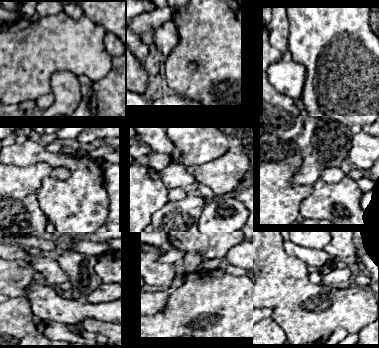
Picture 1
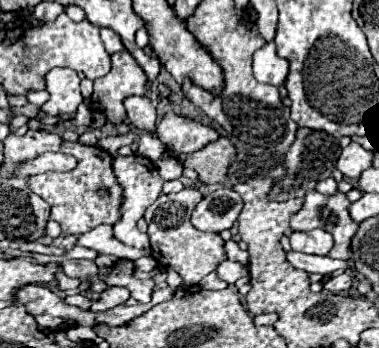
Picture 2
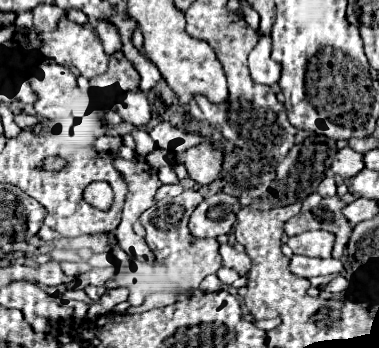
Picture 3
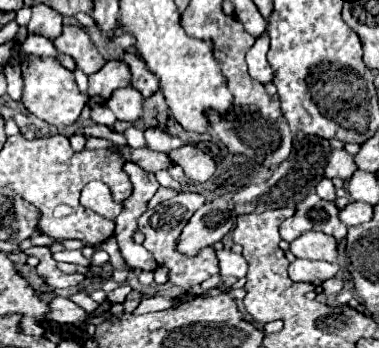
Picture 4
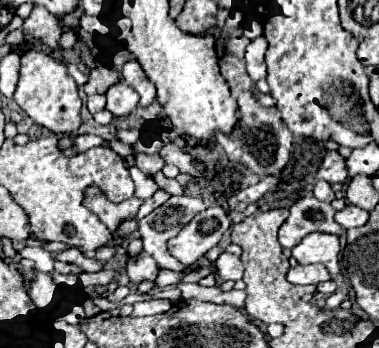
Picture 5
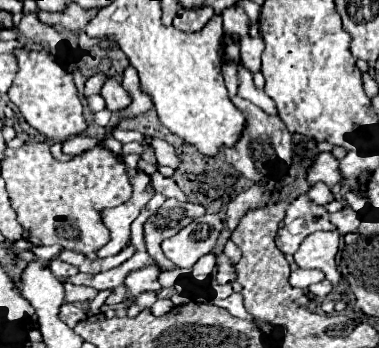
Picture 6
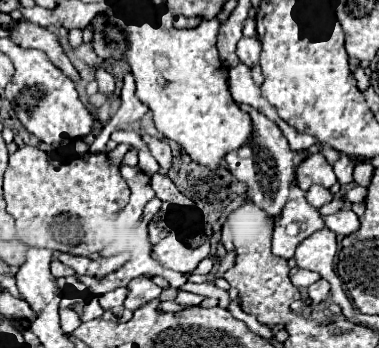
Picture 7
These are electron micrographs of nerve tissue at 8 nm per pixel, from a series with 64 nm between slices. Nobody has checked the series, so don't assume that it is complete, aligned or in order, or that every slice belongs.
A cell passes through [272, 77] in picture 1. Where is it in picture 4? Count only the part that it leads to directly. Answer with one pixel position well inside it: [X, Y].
[260, 71]

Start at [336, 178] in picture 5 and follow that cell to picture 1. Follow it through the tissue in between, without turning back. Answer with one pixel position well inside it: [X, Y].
[366, 149]

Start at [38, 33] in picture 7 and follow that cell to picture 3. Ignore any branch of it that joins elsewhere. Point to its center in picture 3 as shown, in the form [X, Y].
[47, 16]

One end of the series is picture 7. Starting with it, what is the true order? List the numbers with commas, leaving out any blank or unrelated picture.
7, 6, 5, 4, 3, 2, 1

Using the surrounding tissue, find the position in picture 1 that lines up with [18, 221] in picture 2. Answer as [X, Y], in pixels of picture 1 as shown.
[10, 231]

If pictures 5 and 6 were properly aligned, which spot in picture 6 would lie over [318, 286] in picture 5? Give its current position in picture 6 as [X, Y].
[318, 286]

